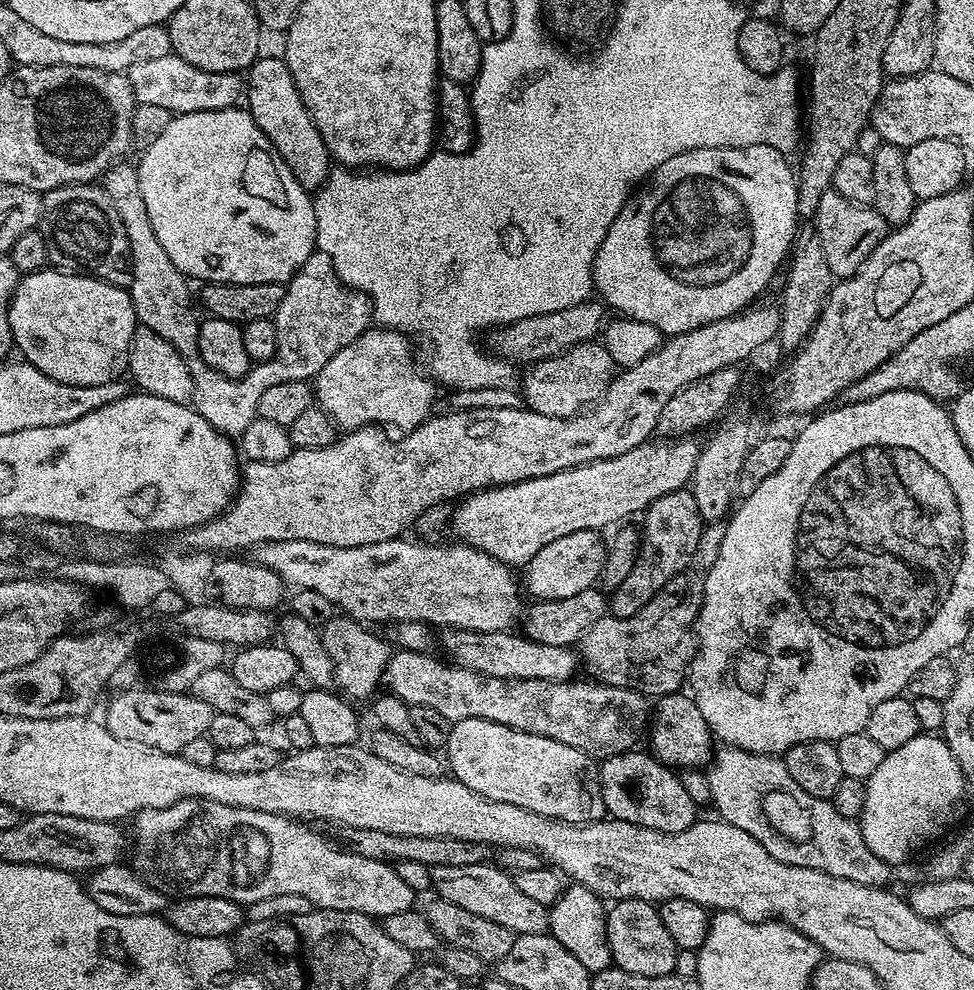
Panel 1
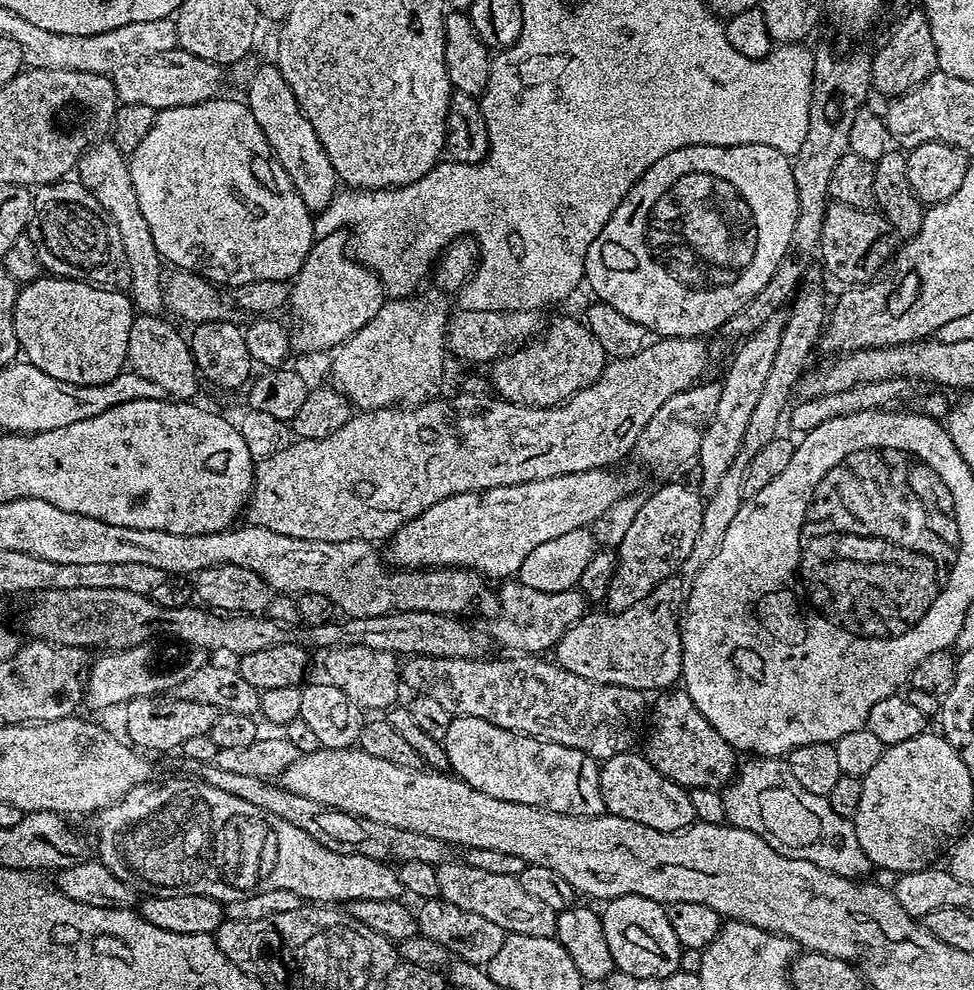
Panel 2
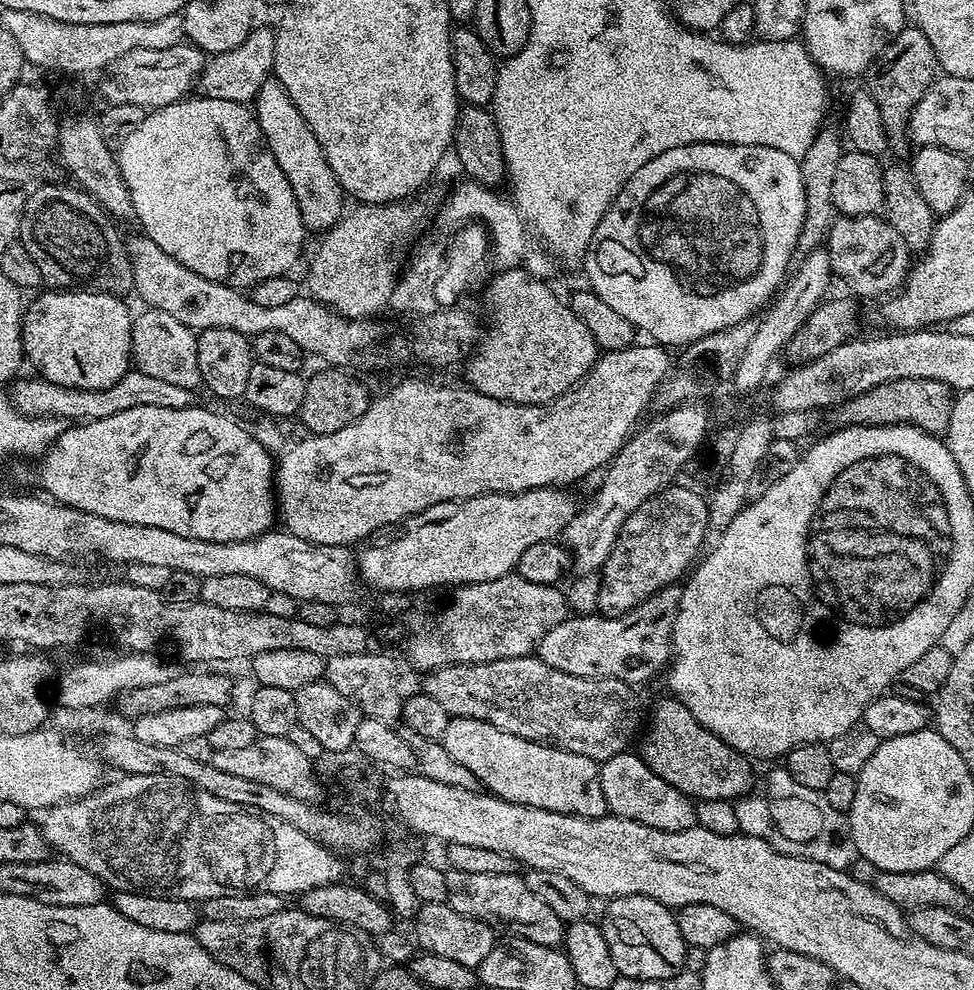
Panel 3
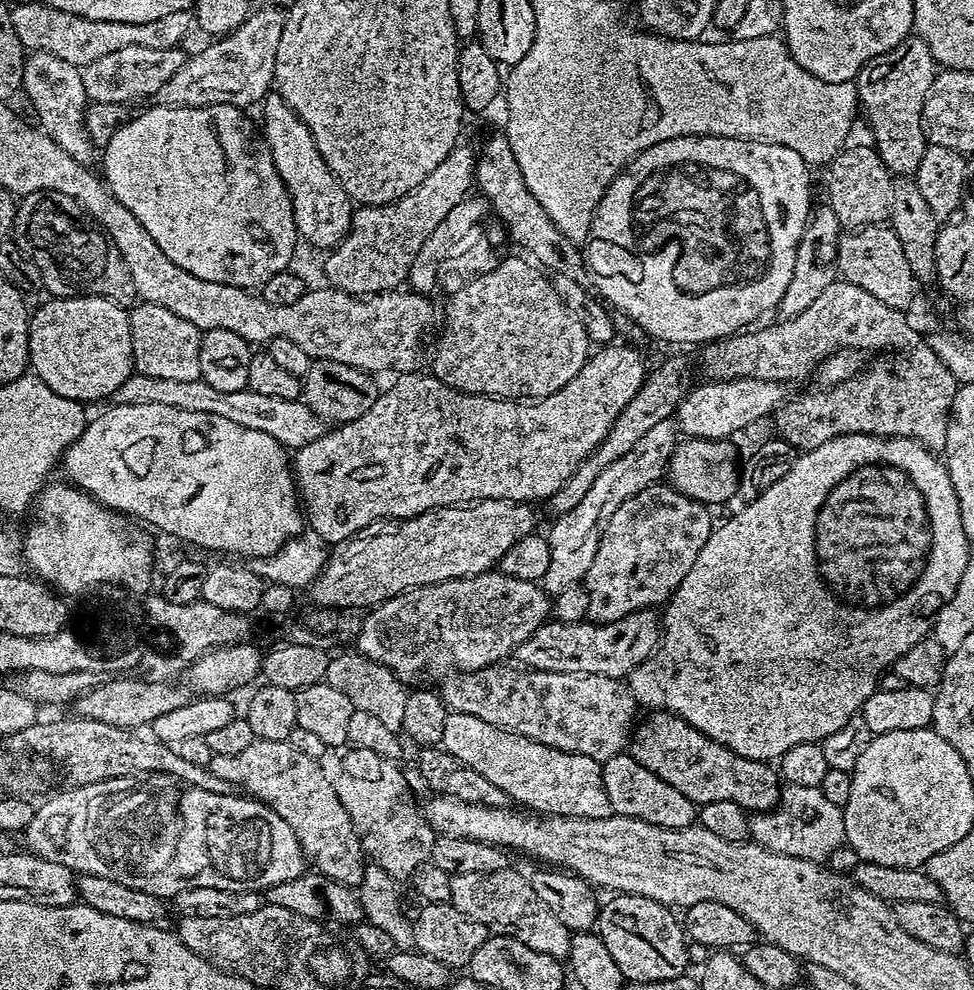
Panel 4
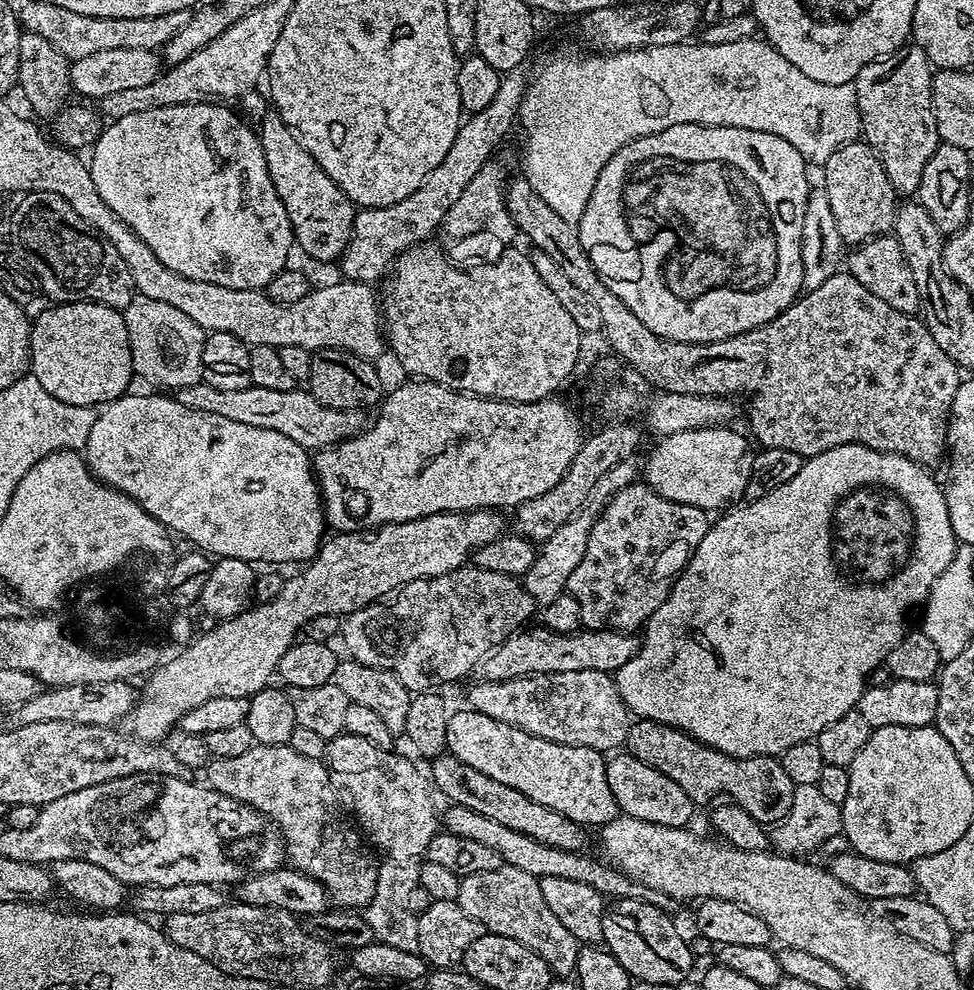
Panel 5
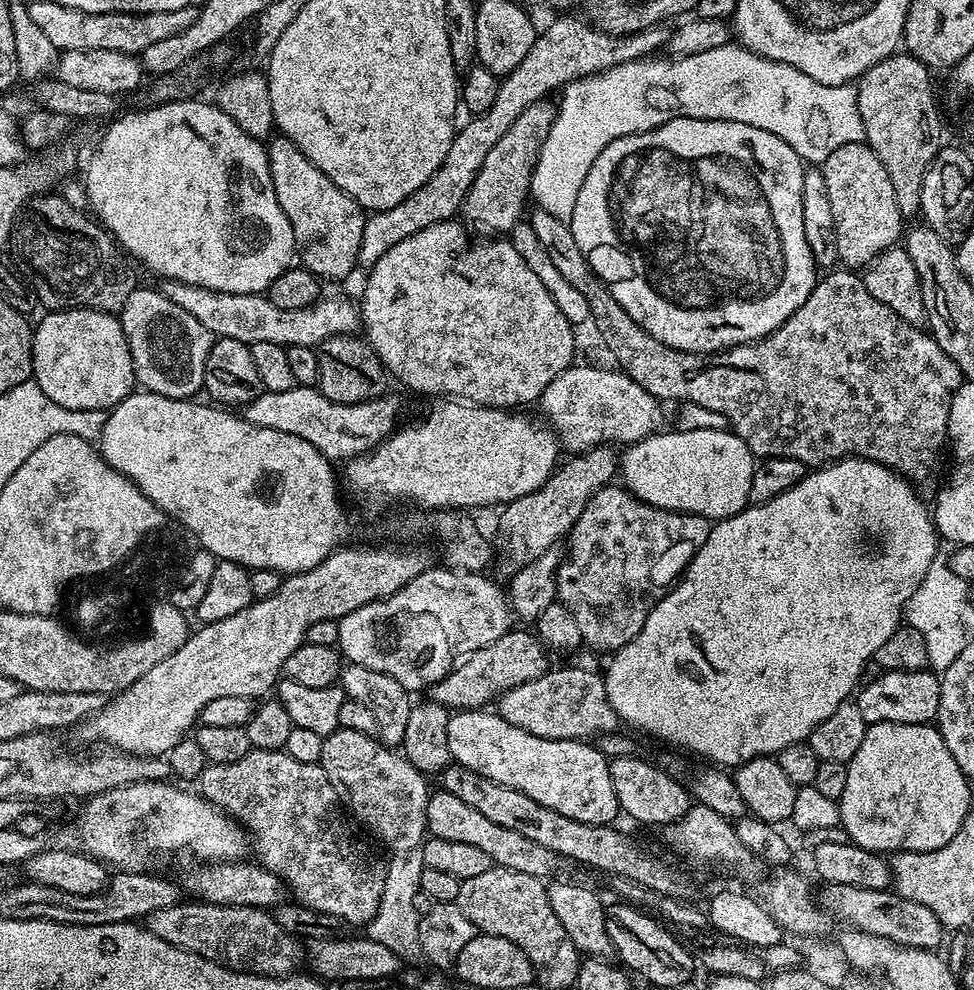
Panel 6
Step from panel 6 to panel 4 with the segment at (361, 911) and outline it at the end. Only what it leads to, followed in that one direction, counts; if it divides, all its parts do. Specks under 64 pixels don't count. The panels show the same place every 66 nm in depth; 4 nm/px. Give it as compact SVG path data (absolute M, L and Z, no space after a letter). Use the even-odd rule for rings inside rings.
M256 739L239 754L213 756L208 768L218 774L218 778L229 780L243 795L274 809L288 823L290 830L294 830L294 838L298 838L305 861L315 871L342 882L347 888L359 886L366 867L366 855L350 814L334 794L319 760L294 750L288 739L278 742Z

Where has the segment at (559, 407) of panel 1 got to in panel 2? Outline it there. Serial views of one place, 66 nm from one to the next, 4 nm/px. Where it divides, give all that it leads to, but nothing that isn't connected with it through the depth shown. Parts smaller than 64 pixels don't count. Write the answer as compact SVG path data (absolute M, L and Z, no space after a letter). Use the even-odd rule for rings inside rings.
M564 316L547 325L539 338L517 347L491 365L490 384L495 395L527 408L554 408L590 386L602 374L606 357L598 338L590 334L587 323Z

